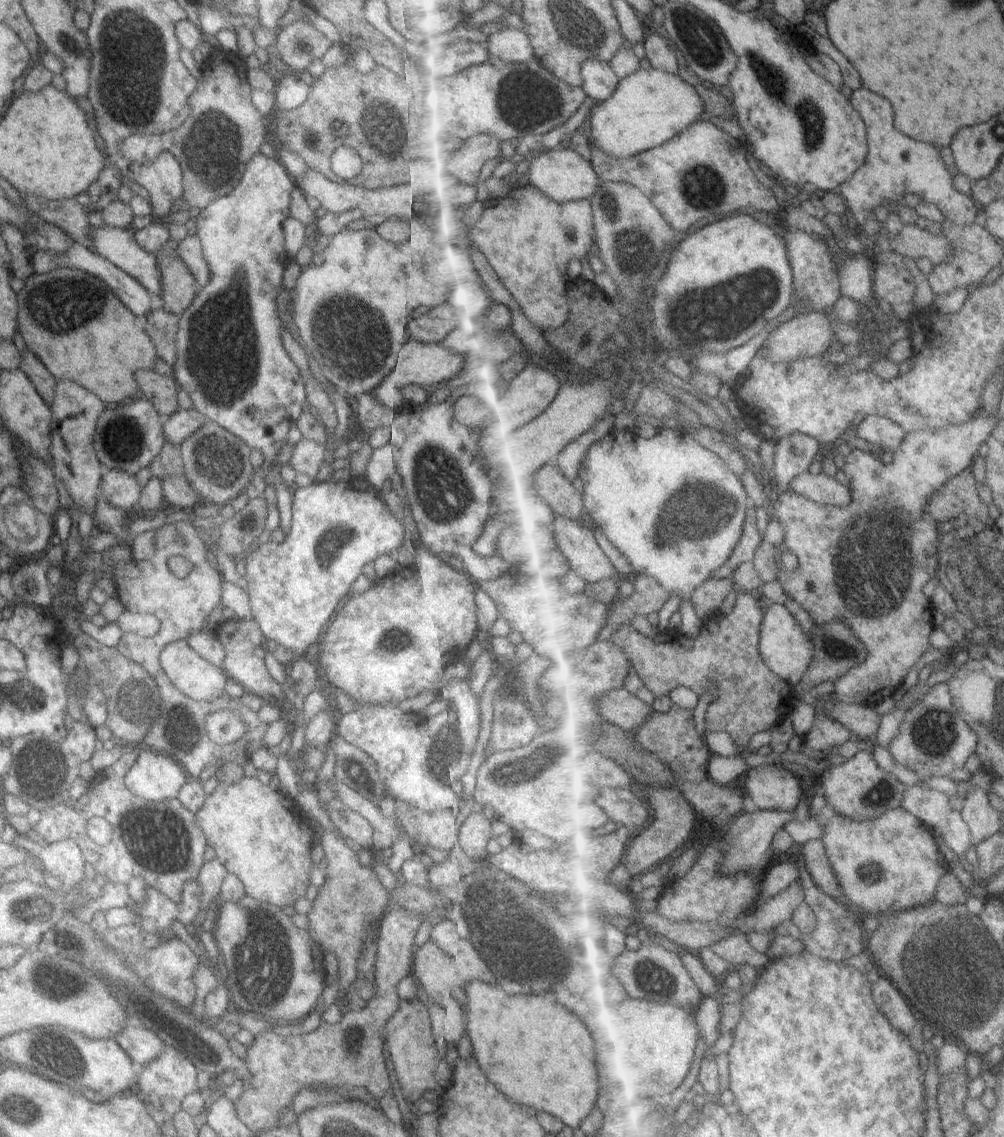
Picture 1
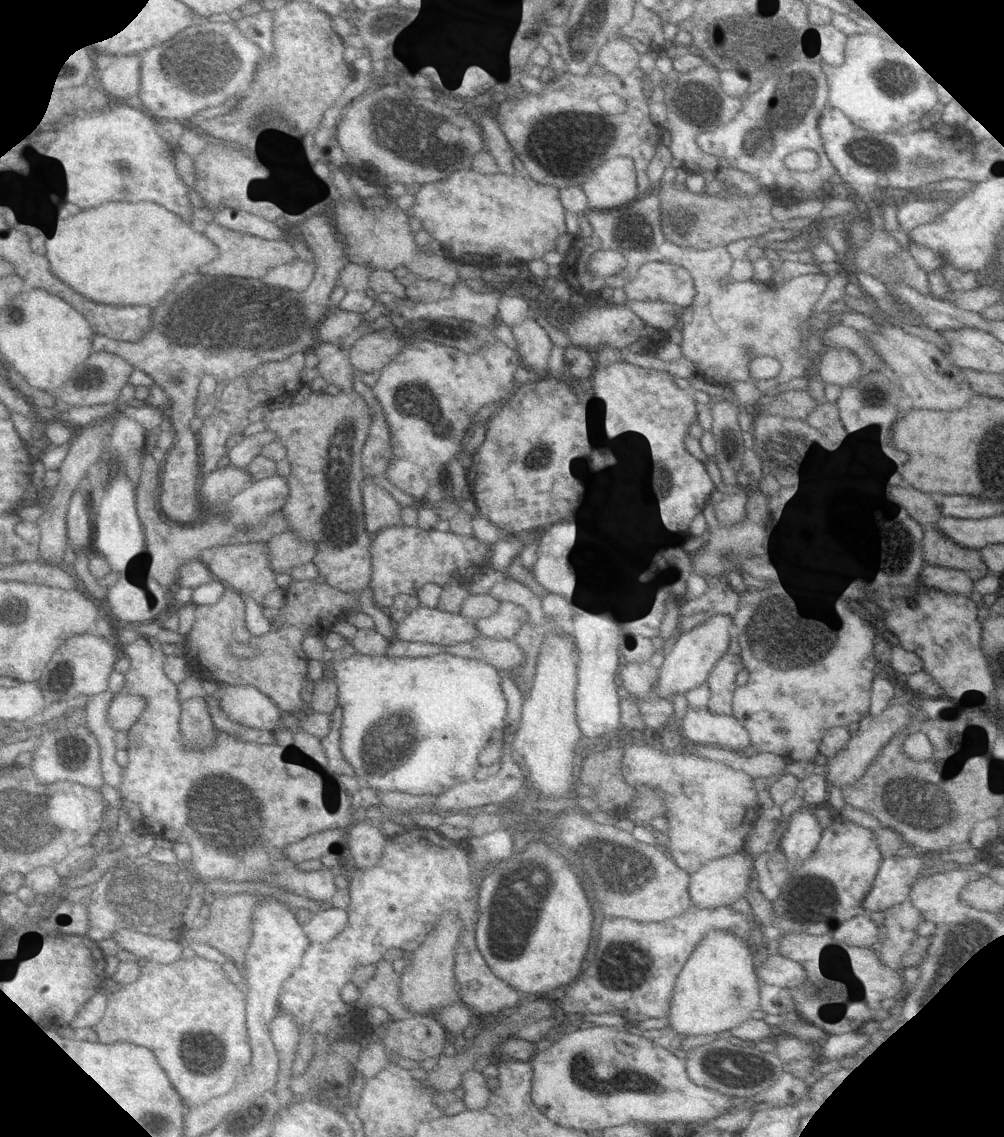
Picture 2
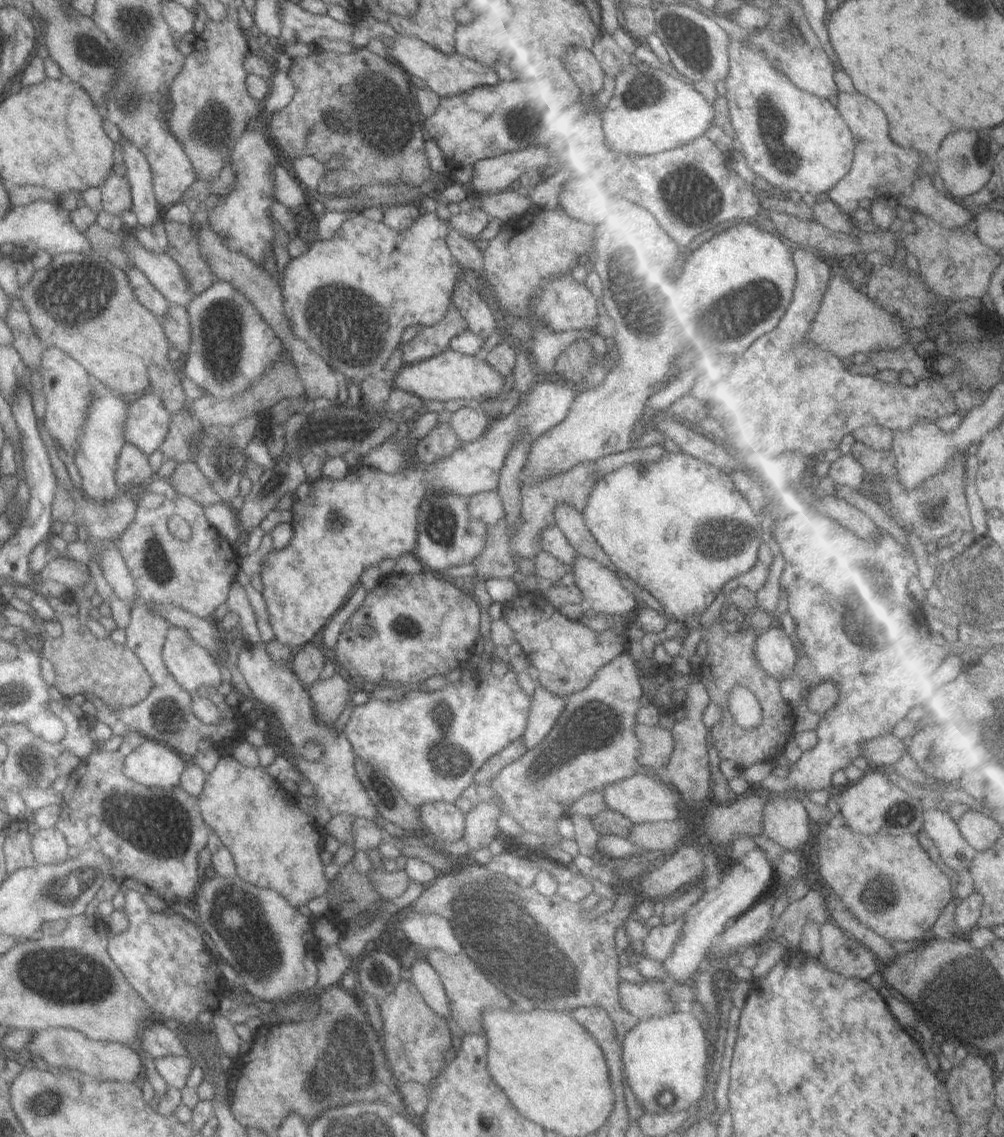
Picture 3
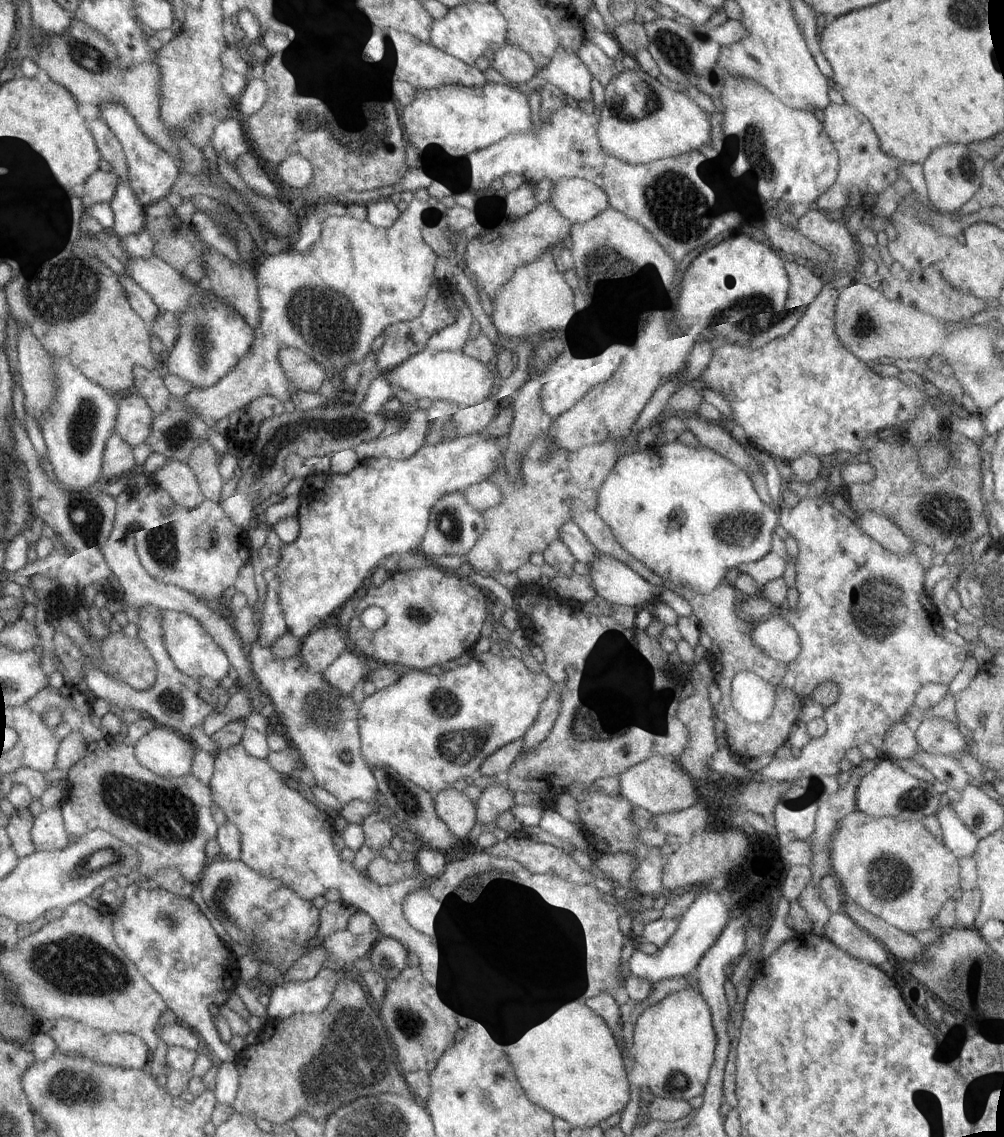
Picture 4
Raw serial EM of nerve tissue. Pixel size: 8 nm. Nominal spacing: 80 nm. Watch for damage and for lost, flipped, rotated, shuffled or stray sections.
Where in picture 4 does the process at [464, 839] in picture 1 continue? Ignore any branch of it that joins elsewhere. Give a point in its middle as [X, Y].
[494, 801]

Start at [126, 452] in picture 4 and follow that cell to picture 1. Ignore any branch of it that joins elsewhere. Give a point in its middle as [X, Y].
[121, 490]

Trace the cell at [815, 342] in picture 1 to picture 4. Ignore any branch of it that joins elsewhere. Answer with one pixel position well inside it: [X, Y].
[990, 364]

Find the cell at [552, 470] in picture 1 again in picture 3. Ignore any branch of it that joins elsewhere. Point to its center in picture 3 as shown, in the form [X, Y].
[567, 520]

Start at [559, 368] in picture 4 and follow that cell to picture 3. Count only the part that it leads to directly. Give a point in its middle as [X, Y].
[339, 528]

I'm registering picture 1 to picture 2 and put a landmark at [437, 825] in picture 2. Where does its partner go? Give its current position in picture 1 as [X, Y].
[729, 418]

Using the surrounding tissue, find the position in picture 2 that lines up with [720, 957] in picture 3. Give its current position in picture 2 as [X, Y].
[81, 456]

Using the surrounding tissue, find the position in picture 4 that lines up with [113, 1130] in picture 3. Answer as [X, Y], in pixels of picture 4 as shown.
[122, 1117]

